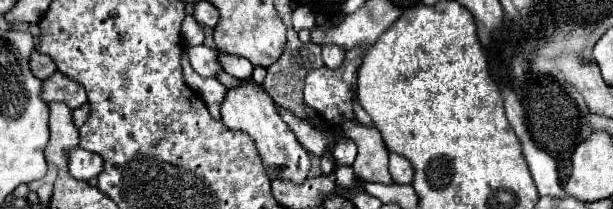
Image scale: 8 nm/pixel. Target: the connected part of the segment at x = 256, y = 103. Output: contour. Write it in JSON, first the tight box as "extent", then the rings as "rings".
{"extent":[220,81,310,183],"rings":[[[244,81],[242,85],[228,89],[220,111],[222,111],[222,123],[228,129],[246,131],[248,135],[252,135],[256,149],[260,149],[260,155],[264,159],[270,179],[274,179],[276,175],[284,175],[284,179],[302,183],[308,177],[310,157],[308,157],[306,149],[298,143],[294,131],[282,121],[280,113],[276,111],[276,103],[272,101],[270,93],[264,89],[262,83],[246,83]]]}

